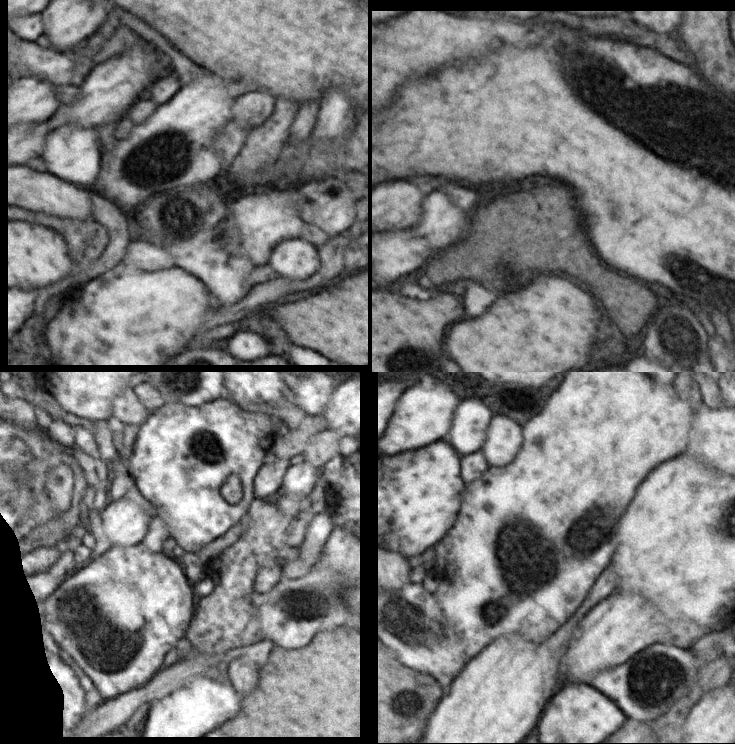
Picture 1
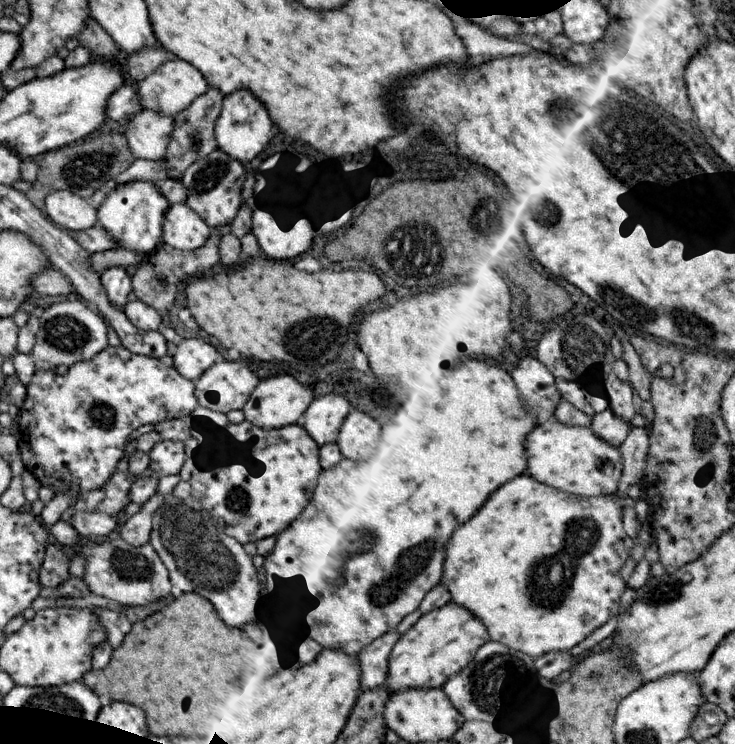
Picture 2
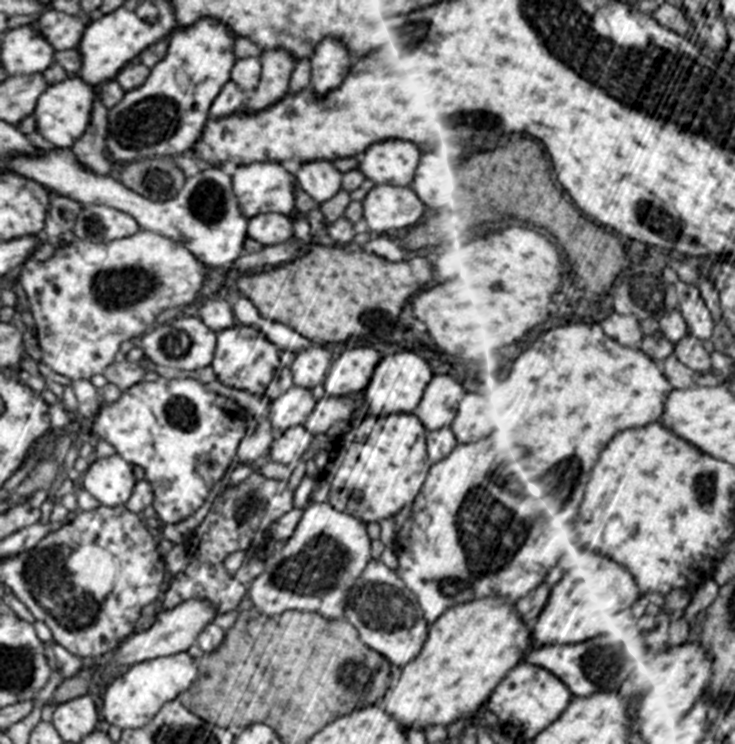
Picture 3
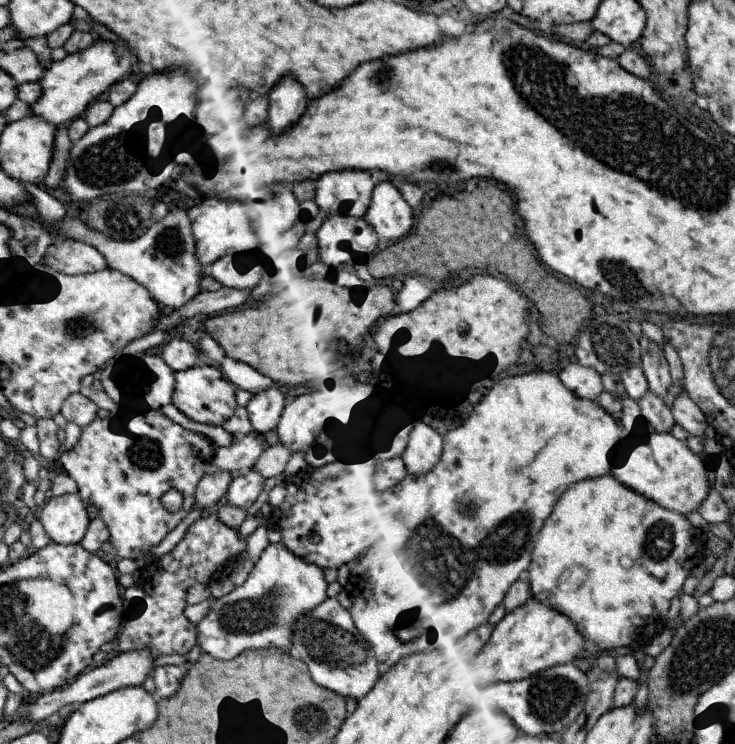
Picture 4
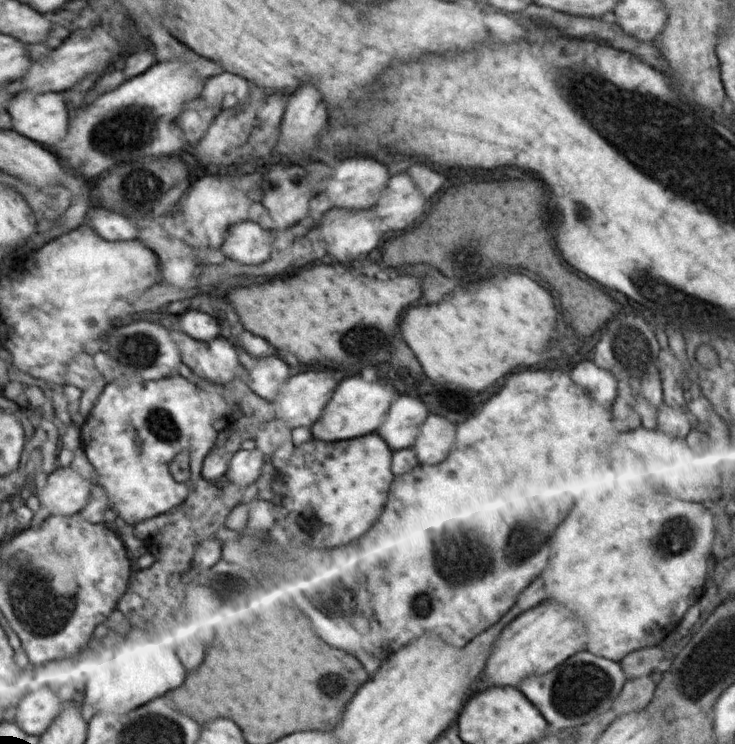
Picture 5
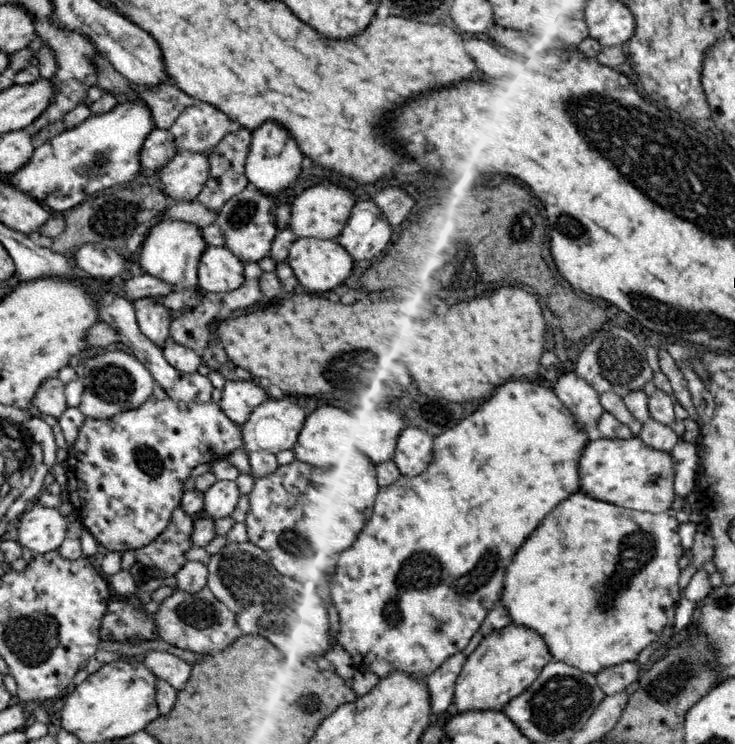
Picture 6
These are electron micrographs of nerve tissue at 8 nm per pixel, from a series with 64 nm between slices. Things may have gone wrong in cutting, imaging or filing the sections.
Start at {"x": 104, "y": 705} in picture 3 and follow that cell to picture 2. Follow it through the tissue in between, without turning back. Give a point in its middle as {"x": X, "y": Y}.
{"x": 54, "y": 648}

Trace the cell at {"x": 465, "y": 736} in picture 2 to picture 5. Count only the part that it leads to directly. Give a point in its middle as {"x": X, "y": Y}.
{"x": 578, "y": 743}

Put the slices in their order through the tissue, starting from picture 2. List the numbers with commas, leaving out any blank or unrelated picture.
2, 6, 5, 1, 4, 3

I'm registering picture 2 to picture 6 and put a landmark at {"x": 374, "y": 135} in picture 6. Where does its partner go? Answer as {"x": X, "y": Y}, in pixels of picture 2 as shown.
{"x": 350, "y": 104}

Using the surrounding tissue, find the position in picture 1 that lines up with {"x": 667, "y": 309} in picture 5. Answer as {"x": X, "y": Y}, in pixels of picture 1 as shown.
{"x": 710, "y": 298}

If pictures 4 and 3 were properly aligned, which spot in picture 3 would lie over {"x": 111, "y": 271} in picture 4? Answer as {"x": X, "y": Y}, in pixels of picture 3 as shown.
{"x": 147, "y": 234}

